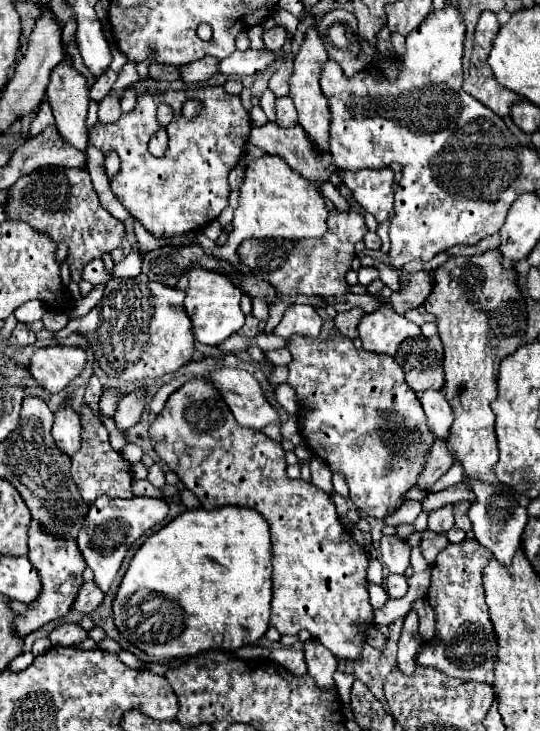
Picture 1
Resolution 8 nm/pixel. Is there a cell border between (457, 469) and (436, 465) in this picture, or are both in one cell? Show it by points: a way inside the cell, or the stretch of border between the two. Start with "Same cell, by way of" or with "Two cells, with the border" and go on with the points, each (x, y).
Two cells, with the border (429, 491), (429, 489), (441, 478), (441, 476), (445, 475), (446, 472), (449, 471), (449, 469), (452, 466), (452, 463)

